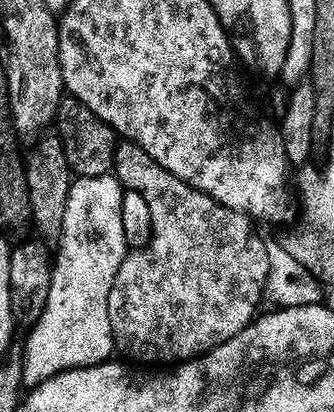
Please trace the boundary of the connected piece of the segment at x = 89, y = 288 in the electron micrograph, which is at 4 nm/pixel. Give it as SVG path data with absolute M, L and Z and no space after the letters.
M113 173L107 176L80 177L76 178L73 182L67 199L65 218L63 220L62 237L57 242L59 255L57 251L57 256L53 265L53 281L49 299L46 307L42 311L41 317L30 330L30 333L34 337L47 337L47 339L49 339L49 351L47 351L47 349L41 349L41 347L39 347L39 349L35 349L35 353L39 353L39 355L41 355L41 357L37 357L37 359L35 359L35 375L37 375L37 377L41 377L41 375L43 375L45 380L47 380L65 371L104 365L112 358L110 357L112 353L116 352L117 348L116 341L114 339L114 329L111 327L110 317L110 295L113 289L113 271L120 269L131 252L131 248L129 247L125 237L125 228L123 226L123 203L125 194L126 192L124 185L120 180L118 180L116 174Z

